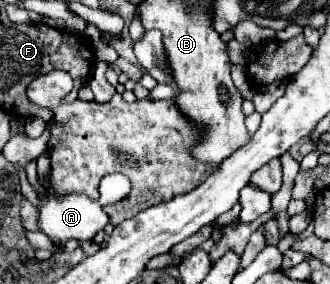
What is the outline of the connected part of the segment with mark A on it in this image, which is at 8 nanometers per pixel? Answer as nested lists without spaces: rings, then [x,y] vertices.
[[[40,183],[44,187],[44,197],[38,195],[40,209],[38,209],[38,227],[44,235],[50,237],[50,241],[56,247],[56,253],[64,251],[64,243],[68,239],[78,239],[78,241],[92,241],[98,231],[102,231],[108,225],[108,215],[104,213],[102,205],[98,201],[92,201],[86,195],[80,193],[66,193],[58,195],[52,191],[50,183]]]

